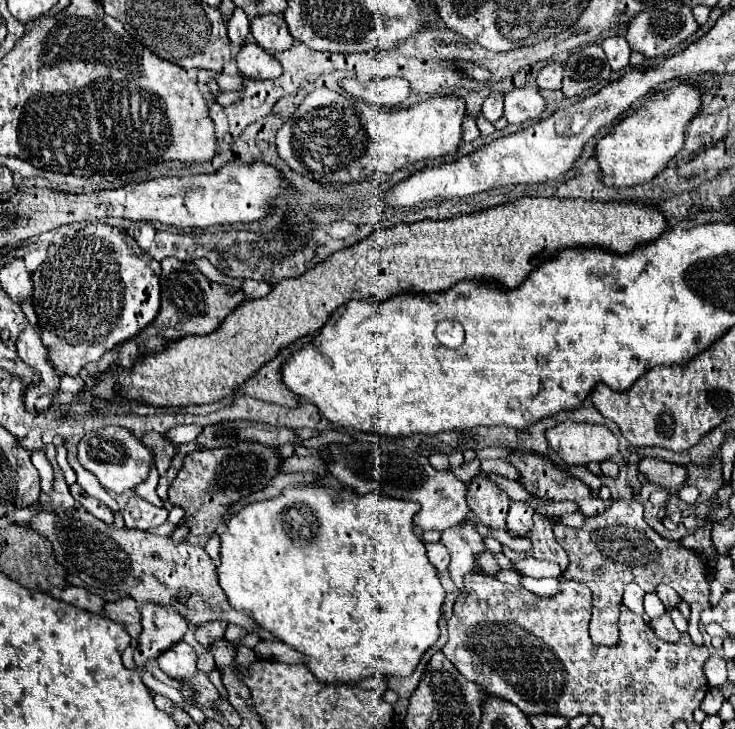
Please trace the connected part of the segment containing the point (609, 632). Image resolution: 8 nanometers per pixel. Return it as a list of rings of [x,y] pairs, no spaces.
[[[615,501],[611,509],[603,515],[587,517],[581,529],[555,525],[553,527],[557,543],[569,555],[569,567],[565,579],[577,579],[593,591],[593,617],[589,625],[589,635],[595,645],[617,645],[619,629],[615,629],[617,609],[623,597],[623,585],[637,581],[645,593],[653,593],[659,583],[673,587],[681,599],[691,605],[687,632],[695,645],[703,645],[699,630],[700,614],[709,605],[709,567],[701,555],[693,549],[683,547],[679,541],[659,537],[643,521],[643,505]]]

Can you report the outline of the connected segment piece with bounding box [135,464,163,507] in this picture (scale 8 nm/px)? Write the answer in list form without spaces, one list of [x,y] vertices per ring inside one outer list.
[[[153,464],[151,466],[149,477],[144,482],[139,484],[135,488],[135,491],[140,497],[149,501],[151,504],[157,507],[162,507],[163,502],[156,493],[156,487],[159,480],[159,474],[156,470],[155,465]]]

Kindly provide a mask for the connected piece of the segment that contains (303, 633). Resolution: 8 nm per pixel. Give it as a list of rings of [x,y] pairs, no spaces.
[[[293,485],[285,487],[277,497],[249,503],[239,513],[231,515],[225,531],[221,533],[221,565],[217,567],[219,585],[225,591],[229,605],[237,611],[247,611],[257,625],[265,631],[271,631],[283,643],[301,651],[307,659],[305,665],[315,673],[319,681],[327,683],[351,683],[373,675],[397,675],[407,677],[415,671],[421,655],[435,645],[439,639],[437,621],[441,617],[441,605],[445,601],[445,589],[439,581],[437,569],[429,563],[423,541],[413,531],[413,515],[419,511],[419,505],[413,501],[399,501],[381,493],[359,495],[343,485]]]

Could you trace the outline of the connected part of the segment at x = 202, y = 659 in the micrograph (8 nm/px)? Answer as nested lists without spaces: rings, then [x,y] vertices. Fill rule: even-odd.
[[[210,651],[198,655],[197,668],[199,671],[205,673],[206,675],[212,672],[214,669],[214,658]]]

